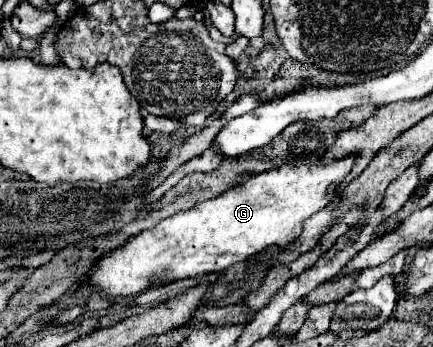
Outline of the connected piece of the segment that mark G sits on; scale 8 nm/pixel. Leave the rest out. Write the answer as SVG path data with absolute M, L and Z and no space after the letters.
M355 153L327 165L285 163L253 175L215 199L163 219L153 229L139 233L123 247L111 251L97 263L89 283L109 297L127 297L153 287L159 277L171 283L203 273L221 273L229 265L247 261L273 245L287 249L301 235L305 219L333 201L337 187L353 169L353 161Z

